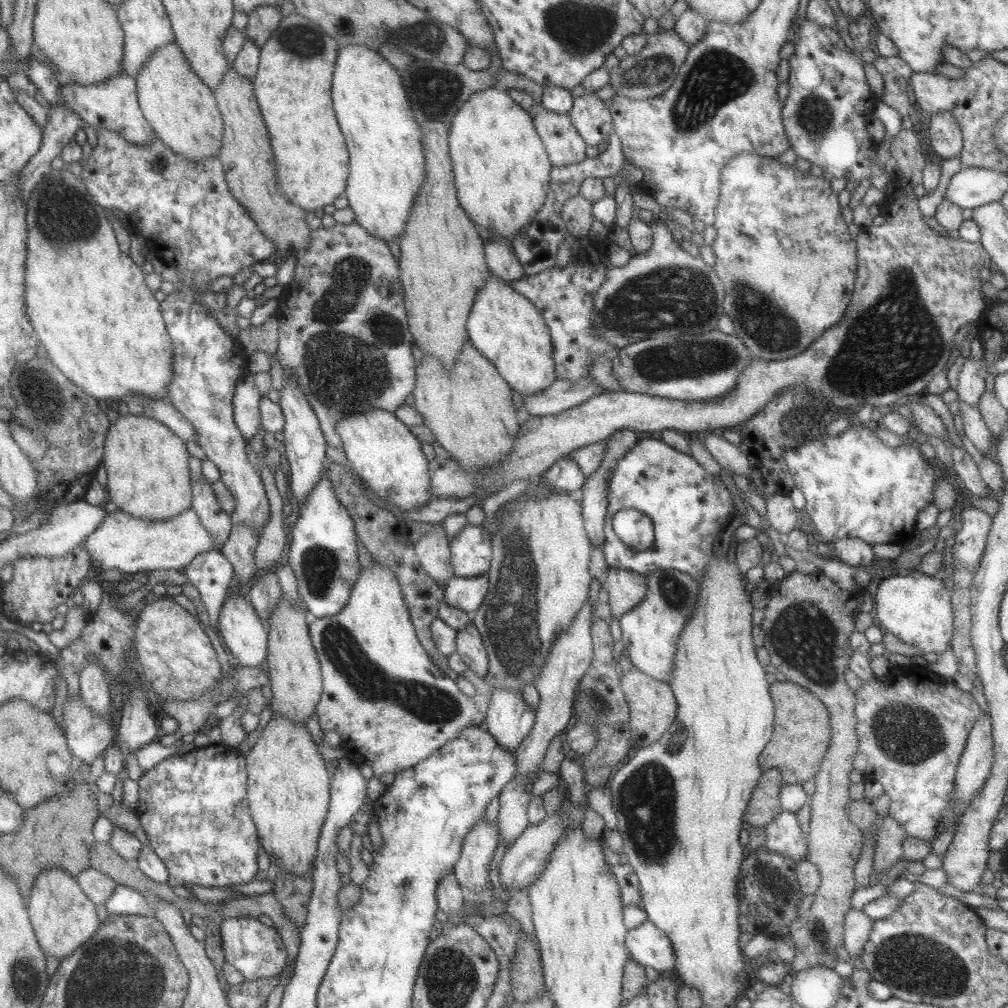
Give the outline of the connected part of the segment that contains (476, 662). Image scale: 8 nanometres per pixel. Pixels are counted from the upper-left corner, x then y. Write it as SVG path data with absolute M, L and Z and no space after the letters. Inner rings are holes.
M471 619L456 633L456 653L473 674L485 678L488 672L488 656L481 637Z

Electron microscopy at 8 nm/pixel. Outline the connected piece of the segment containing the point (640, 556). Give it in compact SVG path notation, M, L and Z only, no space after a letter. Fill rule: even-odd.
M645 438L639 439L629 452L617 461L617 468L609 474L606 480L606 489L607 512L604 518L603 544L600 549L608 567L624 568L641 575L658 568L667 568L688 574L697 582L702 579L706 566L718 551L715 548L715 537L721 528L725 527L729 514L733 512L732 496L718 476L706 474L690 455L673 450L661 440ZM623 508L639 510L651 520L654 538L649 549L640 551L631 549L619 541L613 533L612 516Z

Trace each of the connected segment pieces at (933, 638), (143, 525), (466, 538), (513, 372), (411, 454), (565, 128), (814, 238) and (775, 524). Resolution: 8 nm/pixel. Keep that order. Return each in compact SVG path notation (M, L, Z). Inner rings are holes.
M914 566L906 576L898 574L881 580L875 594L875 616L880 628L911 644L921 655L934 652L938 656L950 646L953 636L950 589L945 588L941 579L927 576Z
M190 508L163 522L133 518L126 512L116 510L105 515L105 520L101 520L97 530L82 541L91 563L102 569L115 568L125 574L155 569L179 571L198 552L211 549L212 544L213 539Z
M465 525L449 540L450 563L455 577L488 574L492 550L489 535L481 526Z
M490 275L482 284L471 305L466 331L473 348L493 364L521 399L541 392L557 378L551 337L543 317L525 296L508 285L507 280Z
M381 408L353 413L337 421L335 430L355 477L364 482L377 498L396 506L397 510L393 512L401 516L404 510L420 508L431 499L429 461L423 456L421 442L395 414Z
M540 108L532 123L553 167L581 162L586 157L587 145L576 133L568 113L555 114Z
M739 152L739 156L732 156L729 164L721 169L719 181L718 203L715 209L713 228L716 230L714 243L711 245L715 256L713 265L715 274L722 282L724 288L723 310L733 320L734 333L748 348L749 352L759 359L766 361L783 360L799 355L827 328L837 324L846 311L854 289L856 275L856 241L847 233L847 225L841 217L841 208L838 203L838 195L833 192L834 181L824 180L823 177L809 175L809 169L799 171L792 166L781 166L776 158L759 156L756 152Z
M773 494L765 497L766 520L769 522L769 529L777 531L778 534L788 534L796 529L797 518L802 512L797 512L791 504L788 495Z

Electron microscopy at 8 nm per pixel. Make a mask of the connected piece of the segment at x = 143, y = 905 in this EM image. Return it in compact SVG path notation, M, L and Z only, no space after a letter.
M116 885L111 897L104 903L108 915L151 915L152 911L141 894L129 887Z

